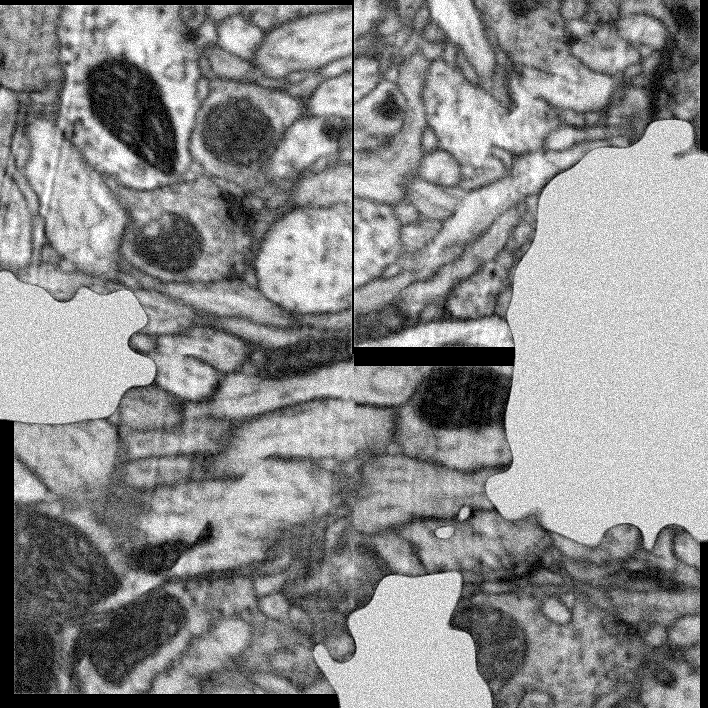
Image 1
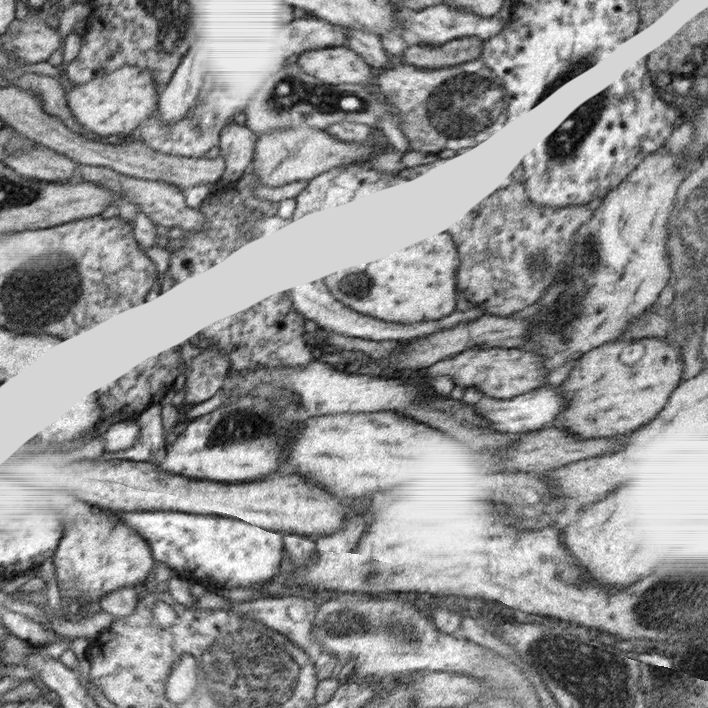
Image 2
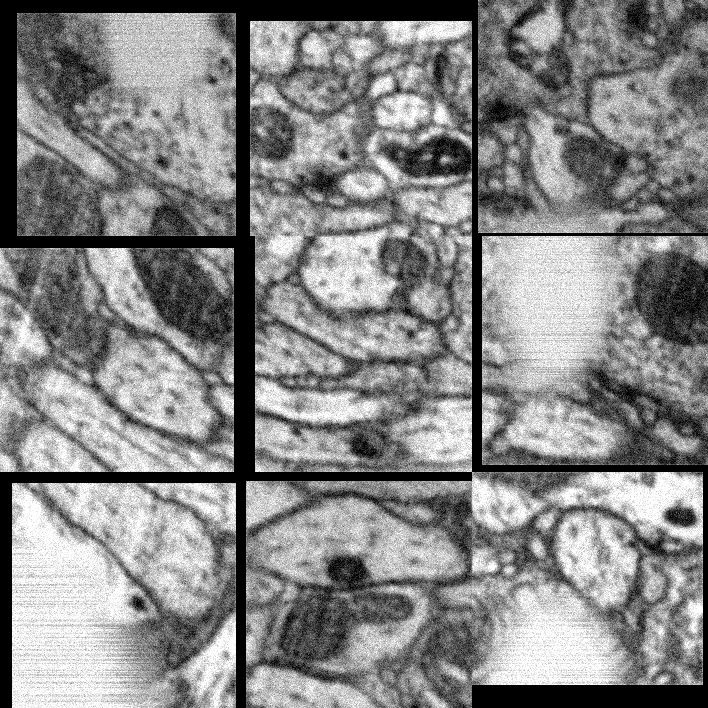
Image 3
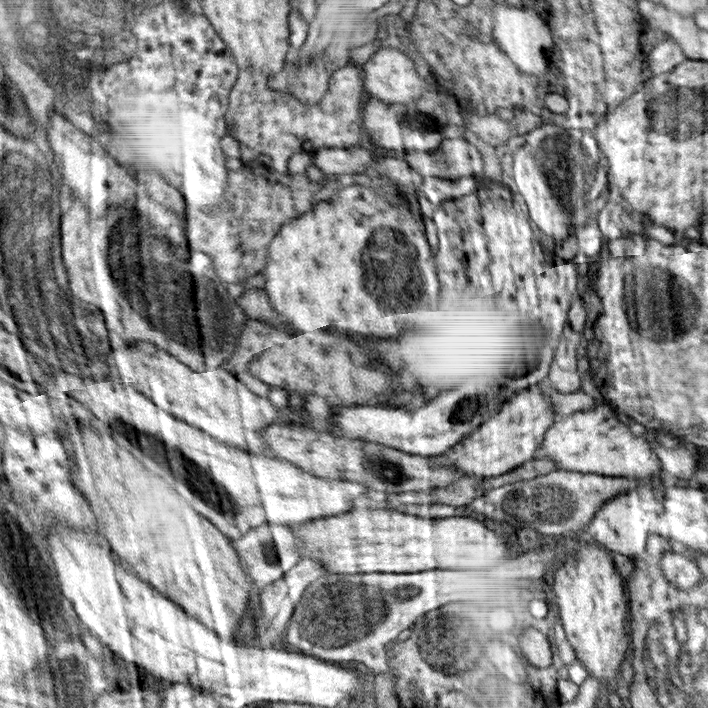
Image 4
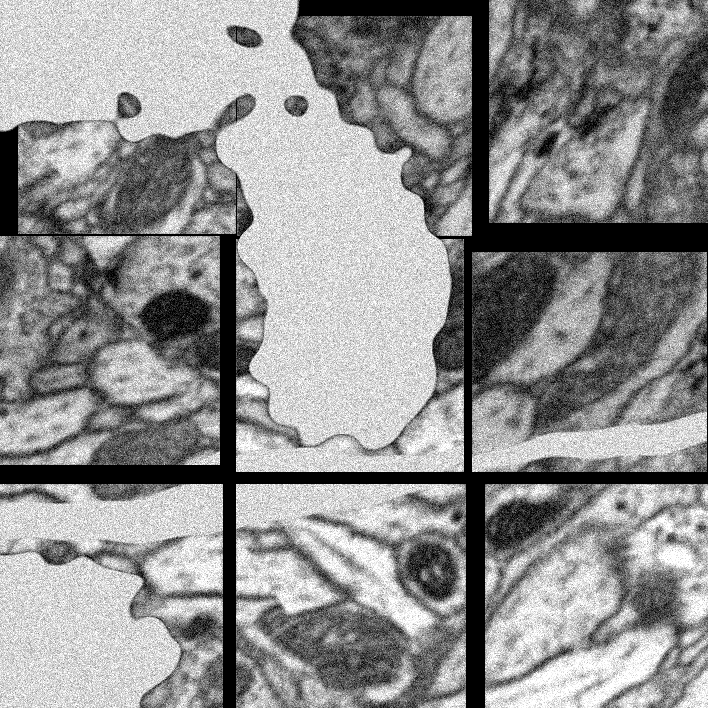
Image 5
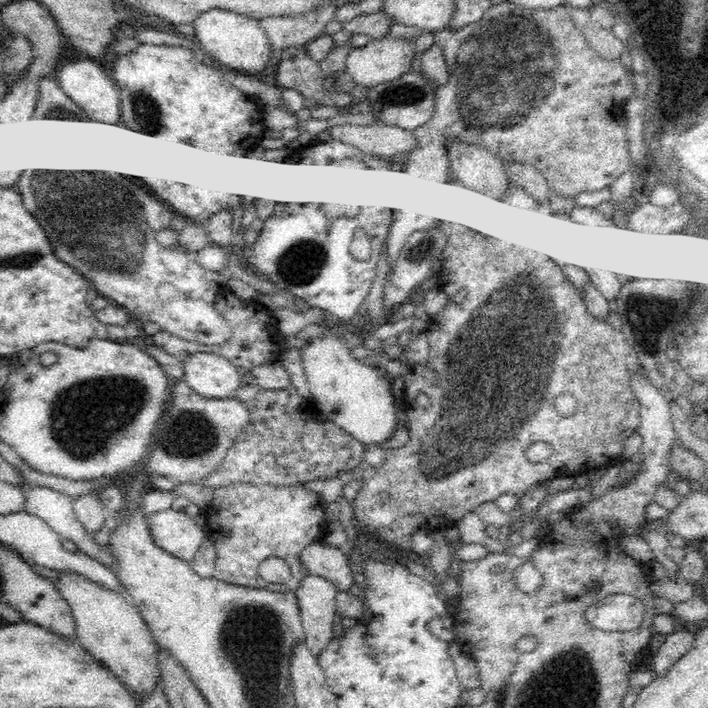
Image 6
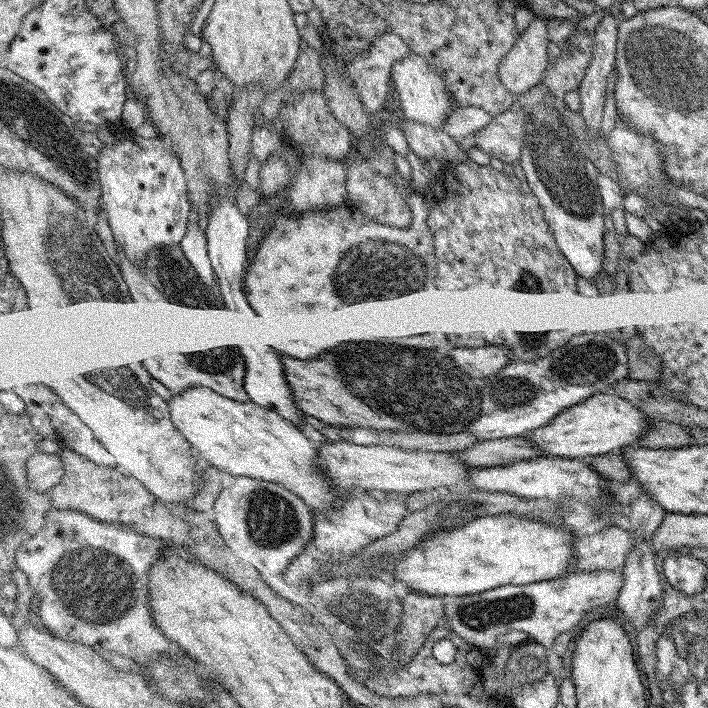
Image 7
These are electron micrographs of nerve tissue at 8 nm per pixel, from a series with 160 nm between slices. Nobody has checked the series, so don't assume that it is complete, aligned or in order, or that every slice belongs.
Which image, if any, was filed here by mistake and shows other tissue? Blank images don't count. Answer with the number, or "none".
6

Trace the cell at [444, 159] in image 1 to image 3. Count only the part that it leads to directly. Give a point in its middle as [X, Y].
[488, 152]

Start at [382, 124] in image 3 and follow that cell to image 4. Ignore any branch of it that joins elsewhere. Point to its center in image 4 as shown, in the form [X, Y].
[388, 74]

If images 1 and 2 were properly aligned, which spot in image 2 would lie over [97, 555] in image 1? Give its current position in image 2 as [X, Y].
[645, 588]

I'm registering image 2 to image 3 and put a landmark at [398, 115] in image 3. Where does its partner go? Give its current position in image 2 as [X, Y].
[323, 73]

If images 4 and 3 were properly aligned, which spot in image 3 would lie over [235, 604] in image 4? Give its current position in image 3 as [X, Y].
[225, 605]

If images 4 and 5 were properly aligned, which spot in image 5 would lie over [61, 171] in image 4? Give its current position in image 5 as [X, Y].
[644, 132]

